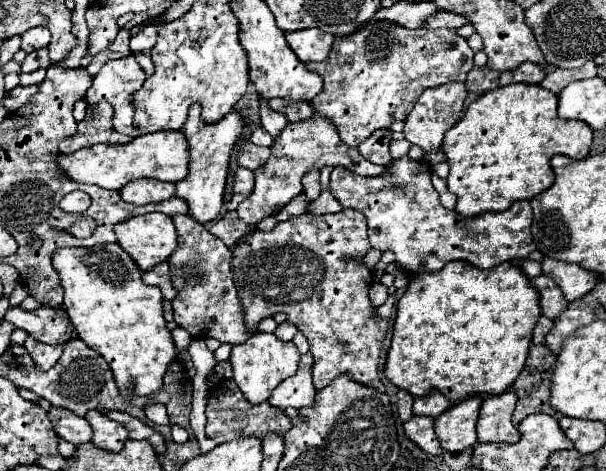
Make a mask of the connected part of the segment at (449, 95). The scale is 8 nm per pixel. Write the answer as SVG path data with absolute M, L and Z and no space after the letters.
M448 82L446 86L434 86L434 88L426 88L416 106L412 108L412 112L406 118L406 126L404 126L404 138L410 144L420 146L424 152L438 152L442 148L442 138L444 132L454 126L454 122L460 120L462 108L464 108L464 100L466 100L466 86L462 82Z

